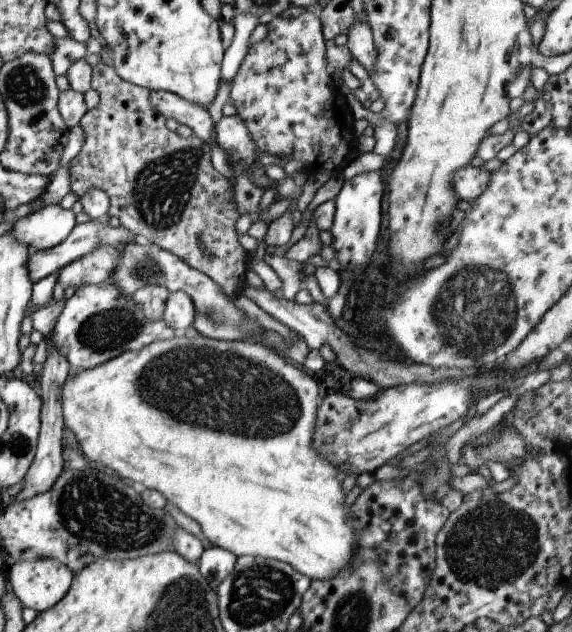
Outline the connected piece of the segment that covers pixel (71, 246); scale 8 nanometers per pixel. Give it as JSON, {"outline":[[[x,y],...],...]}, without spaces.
{"outline":[[[100,220],[76,224],[63,242],[59,242],[59,244],[47,250],[31,250],[29,252],[29,258],[27,258],[27,276],[34,283],[45,276],[49,276],[49,274],[58,272],[59,268],[67,266],[69,262],[95,252],[101,246],[113,246],[113,248],[117,249],[123,248],[123,244],[129,244],[129,242],[134,241],[139,241],[139,239],[136,239],[131,232],[121,226],[110,227],[106,223],[100,223]]]}

